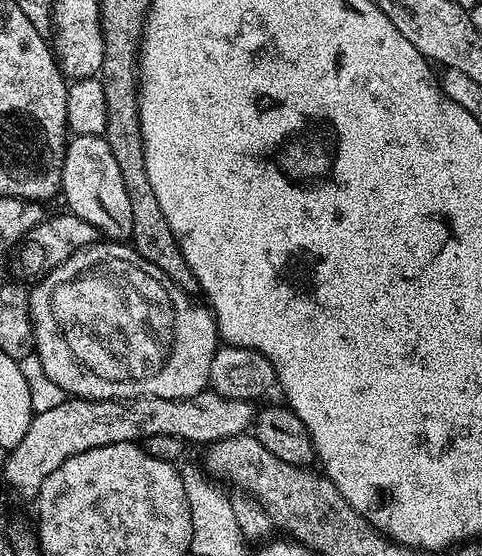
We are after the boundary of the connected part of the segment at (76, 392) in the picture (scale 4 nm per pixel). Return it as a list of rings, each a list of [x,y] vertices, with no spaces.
[[[109,239],[95,243],[76,251],[60,267],[37,282],[38,286],[30,289],[30,318],[34,324],[34,353],[44,367],[44,375],[57,383],[70,397],[82,397],[86,401],[121,401],[129,403],[136,397],[159,397],[160,399],[184,399],[195,397],[198,393],[207,392],[210,384],[209,372],[212,359],[220,348],[218,336],[218,323],[214,320],[213,312],[209,308],[194,305],[191,298],[187,297],[160,267],[152,267],[139,253],[126,243],[115,243]]]

